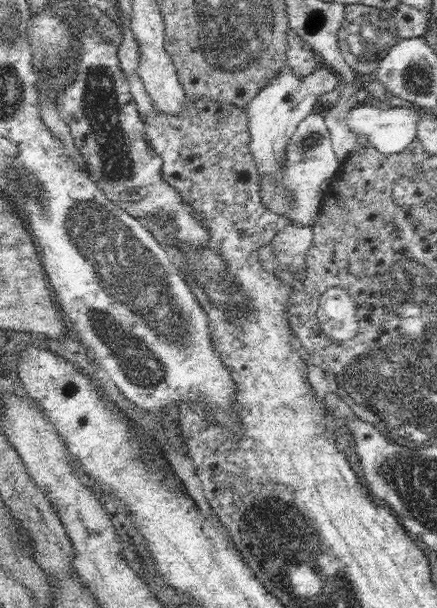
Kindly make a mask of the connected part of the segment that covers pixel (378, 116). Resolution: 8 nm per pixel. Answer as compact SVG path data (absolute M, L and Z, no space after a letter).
M360 104L345 116L356 135L365 135L368 142L383 154L397 154L417 139L419 112L411 108L381 109L373 104Z

